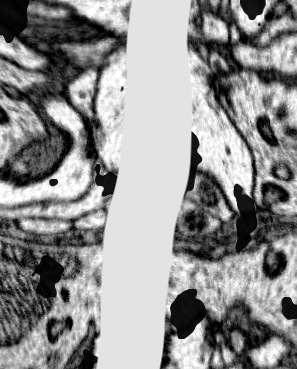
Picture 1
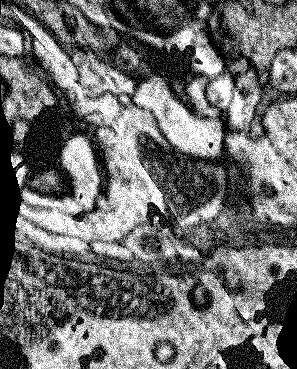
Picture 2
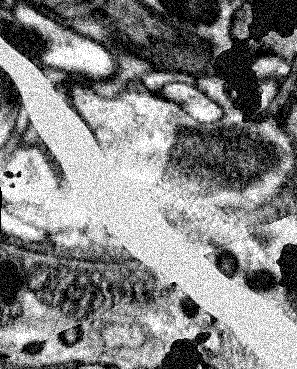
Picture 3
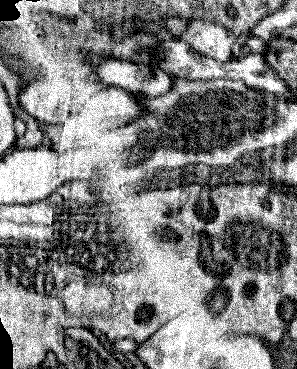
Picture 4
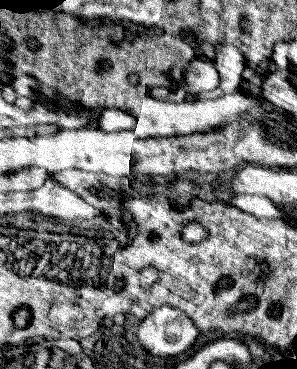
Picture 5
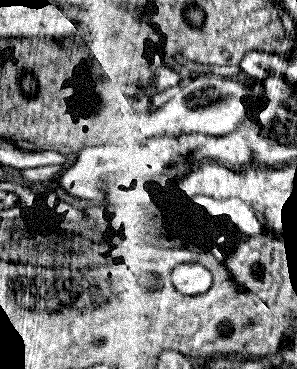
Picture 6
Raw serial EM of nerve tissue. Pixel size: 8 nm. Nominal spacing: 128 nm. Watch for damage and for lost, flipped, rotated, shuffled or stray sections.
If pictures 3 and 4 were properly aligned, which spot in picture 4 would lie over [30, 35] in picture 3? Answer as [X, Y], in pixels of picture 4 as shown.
[3, 79]

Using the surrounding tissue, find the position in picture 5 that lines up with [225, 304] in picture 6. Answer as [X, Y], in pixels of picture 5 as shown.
[221, 264]

